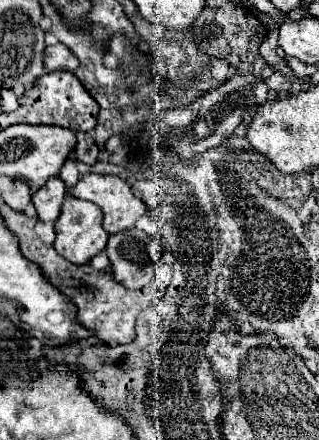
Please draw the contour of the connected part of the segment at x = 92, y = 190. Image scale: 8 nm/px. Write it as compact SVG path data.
M86 173L86 175L70 189L70 193L72 193L74 197L80 195L82 199L92 201L92 203L96 203L96 205L102 209L102 213L104 213L104 229L106 229L110 235L118 233L118 231L132 229L134 223L138 221L138 217L142 217L142 215L146 213L144 201L140 201L140 199L134 195L132 187L130 187L124 179L120 179L120 177L116 177L116 175Z

